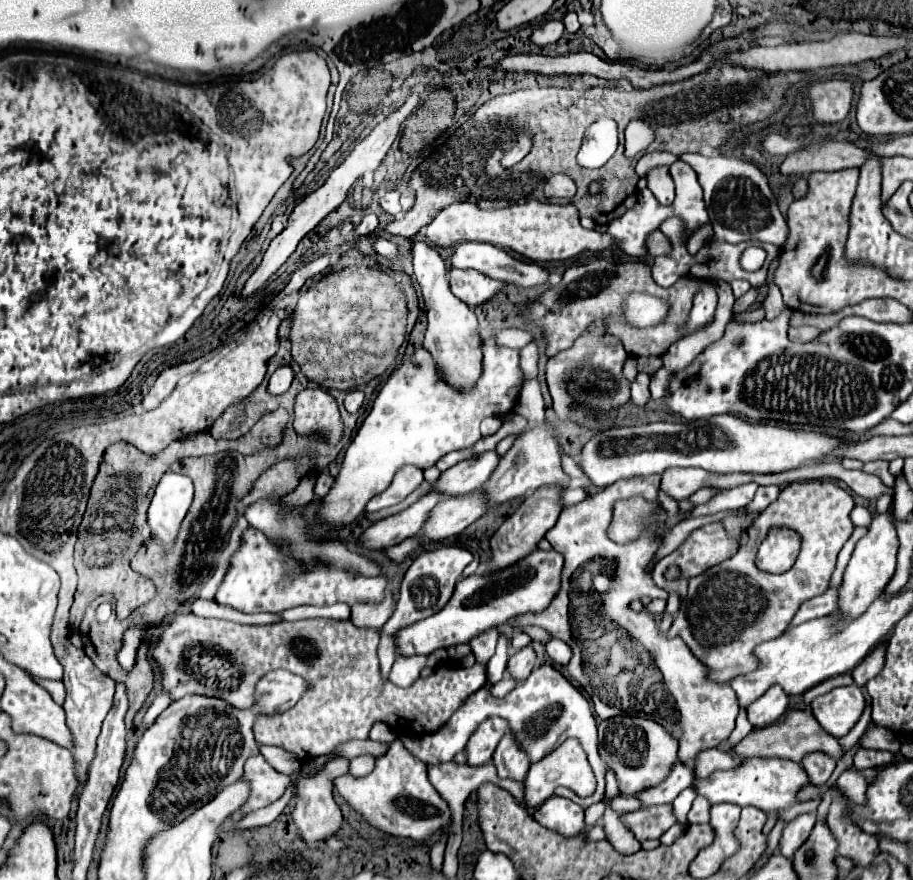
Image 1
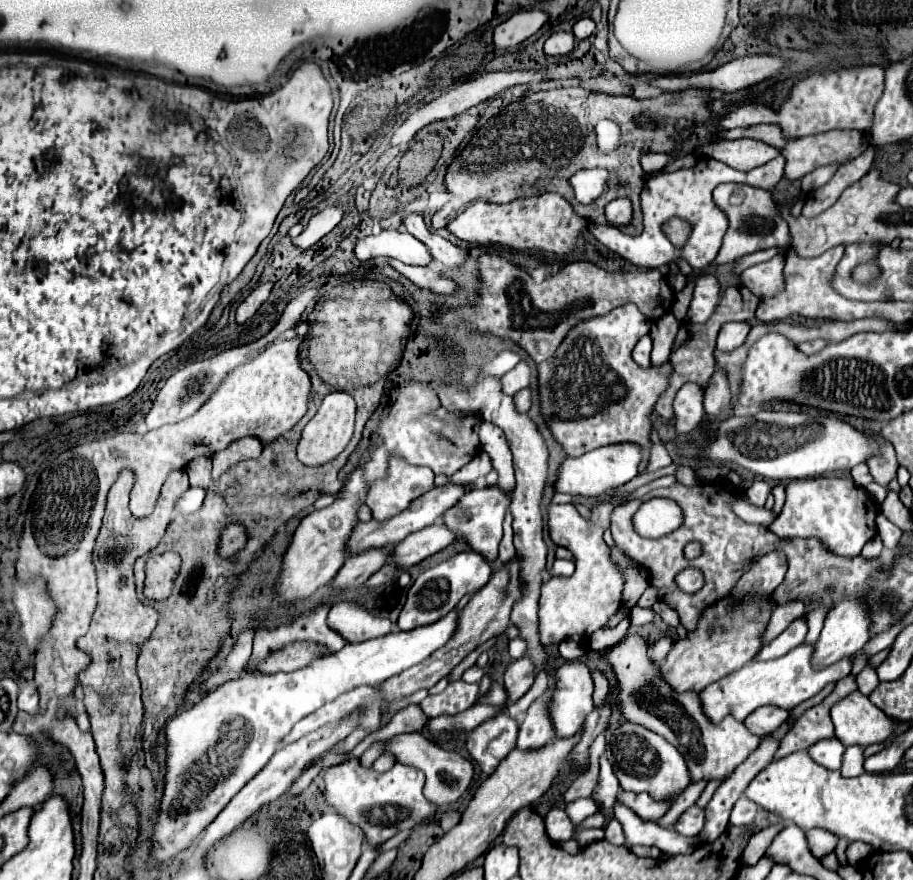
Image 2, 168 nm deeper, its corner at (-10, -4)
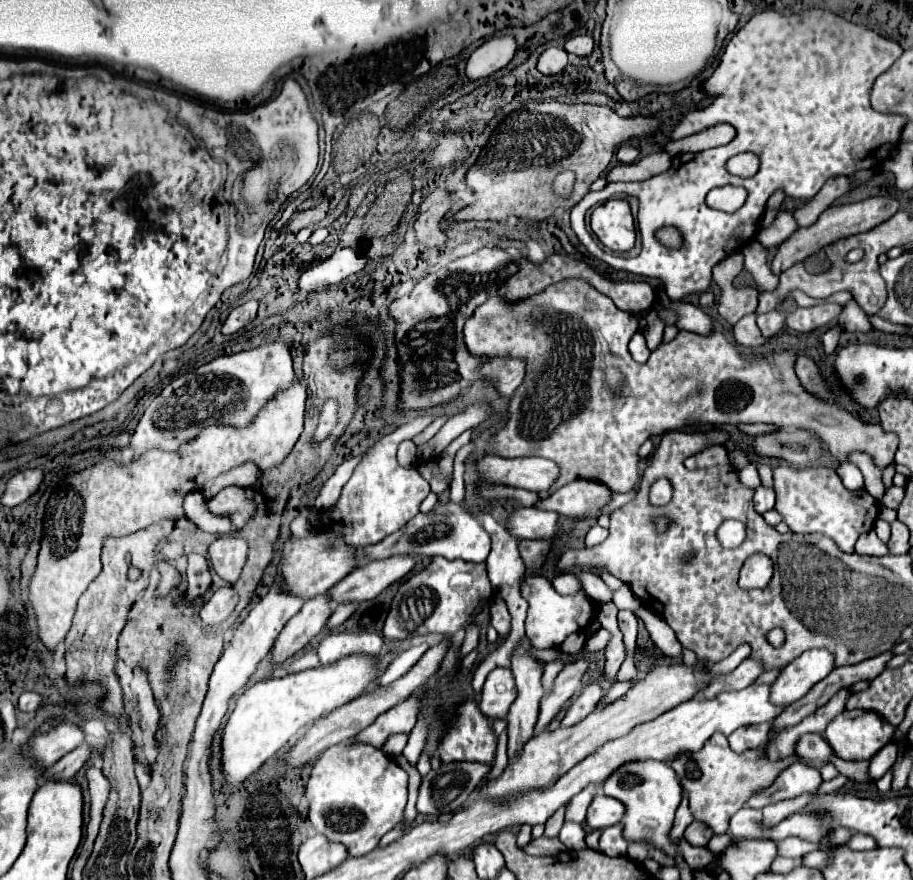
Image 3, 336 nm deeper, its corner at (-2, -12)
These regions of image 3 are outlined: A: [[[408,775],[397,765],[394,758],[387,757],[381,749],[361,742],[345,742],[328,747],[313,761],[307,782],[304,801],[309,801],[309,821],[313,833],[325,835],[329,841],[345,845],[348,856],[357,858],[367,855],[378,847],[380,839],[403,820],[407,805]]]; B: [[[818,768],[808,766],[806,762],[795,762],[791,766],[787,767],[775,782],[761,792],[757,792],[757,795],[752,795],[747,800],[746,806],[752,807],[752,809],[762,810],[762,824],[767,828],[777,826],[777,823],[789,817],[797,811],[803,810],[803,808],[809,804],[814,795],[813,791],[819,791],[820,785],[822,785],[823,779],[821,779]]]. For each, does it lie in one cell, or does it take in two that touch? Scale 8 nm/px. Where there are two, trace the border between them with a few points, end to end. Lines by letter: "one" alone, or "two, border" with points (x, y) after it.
A: one
B: two, border (812, 795), (808, 792), (798, 794), (792, 798), (784, 798), (767, 804), (762, 810)

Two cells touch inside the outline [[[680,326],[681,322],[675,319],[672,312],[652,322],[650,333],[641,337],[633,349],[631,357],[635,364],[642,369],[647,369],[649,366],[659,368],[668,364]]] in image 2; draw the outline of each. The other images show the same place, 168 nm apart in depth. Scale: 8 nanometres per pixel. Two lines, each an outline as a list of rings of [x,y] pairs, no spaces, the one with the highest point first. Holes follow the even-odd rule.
[[[668,312],[662,316],[662,319],[652,322],[650,333],[648,333],[652,339],[651,367],[659,368],[668,364],[672,345],[680,326],[681,322],[675,319],[672,312]]]
[[[650,335],[641,337],[635,345],[631,357],[635,364],[642,369],[651,366],[650,355],[652,353],[652,339]]]

